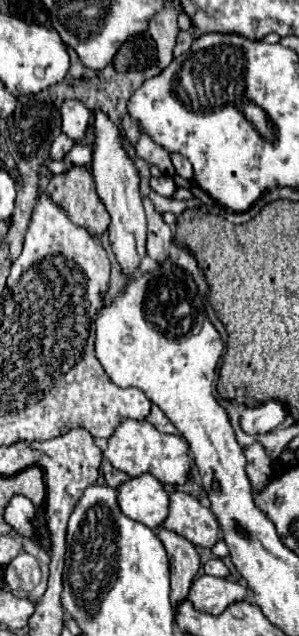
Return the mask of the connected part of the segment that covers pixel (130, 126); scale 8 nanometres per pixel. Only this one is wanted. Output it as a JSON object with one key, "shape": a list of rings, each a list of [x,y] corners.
{"shape":[[[125,115],[125,117],[123,117],[123,121],[121,121],[121,129],[123,129],[125,137],[129,139],[129,143],[131,143],[131,145],[135,145],[135,143],[137,143],[137,139],[139,139],[139,135],[141,135],[137,121],[135,121],[135,119],[131,119],[129,115]]]}

